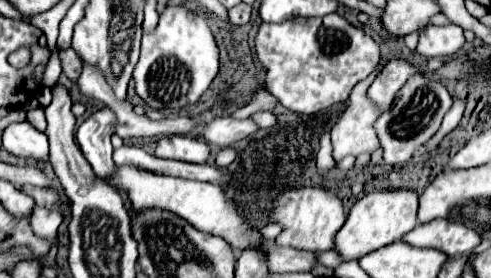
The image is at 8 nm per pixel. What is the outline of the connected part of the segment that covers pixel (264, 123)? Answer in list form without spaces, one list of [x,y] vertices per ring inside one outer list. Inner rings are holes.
[[[269,111],[257,112],[251,116],[251,119],[253,119],[260,128],[270,128],[277,124],[277,116]]]

